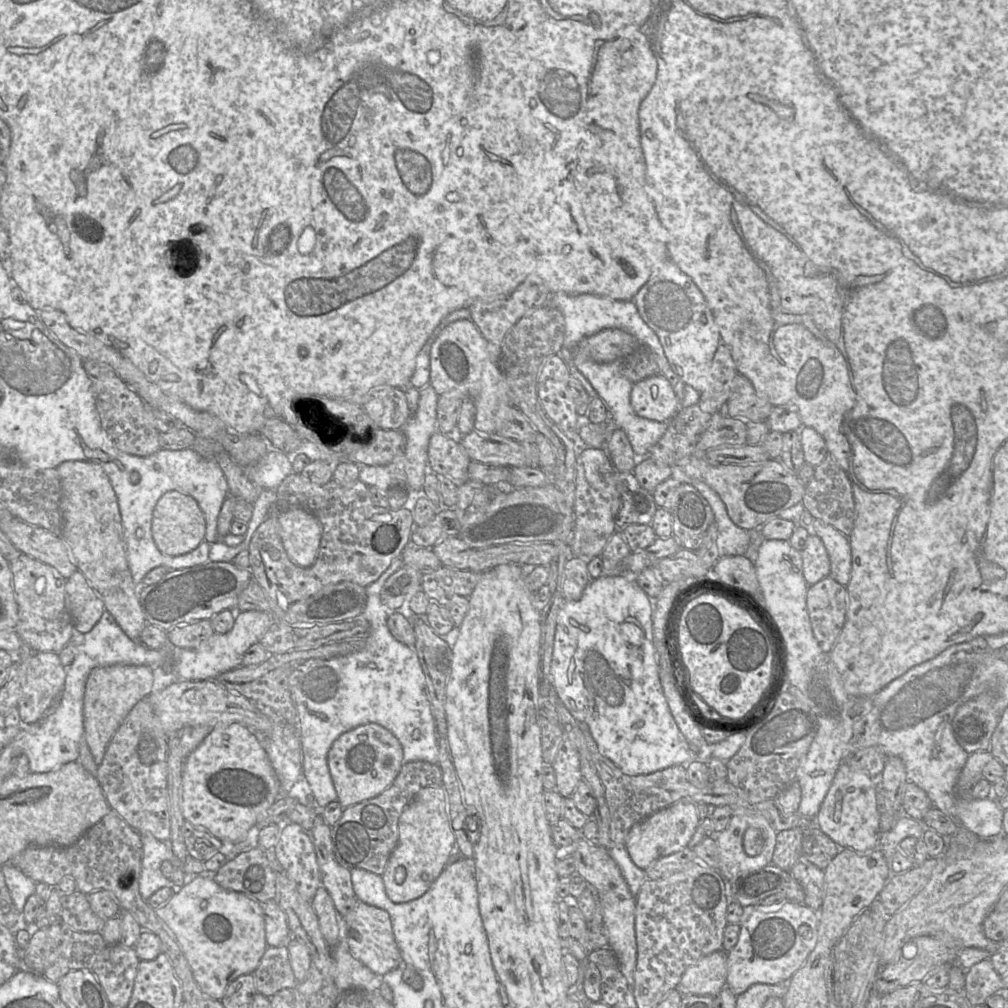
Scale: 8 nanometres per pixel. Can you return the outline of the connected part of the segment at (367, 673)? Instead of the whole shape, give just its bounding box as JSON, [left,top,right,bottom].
[288,555,439,810]

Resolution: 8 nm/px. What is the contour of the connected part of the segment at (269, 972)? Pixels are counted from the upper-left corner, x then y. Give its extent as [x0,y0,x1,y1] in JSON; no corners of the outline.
[253,945,298,998]

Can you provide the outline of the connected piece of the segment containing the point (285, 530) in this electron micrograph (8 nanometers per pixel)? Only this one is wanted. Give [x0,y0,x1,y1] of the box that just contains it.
[278,508,322,568]

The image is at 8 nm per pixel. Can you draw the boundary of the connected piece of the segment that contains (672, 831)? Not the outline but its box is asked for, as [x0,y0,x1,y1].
[625,800,700,870]

